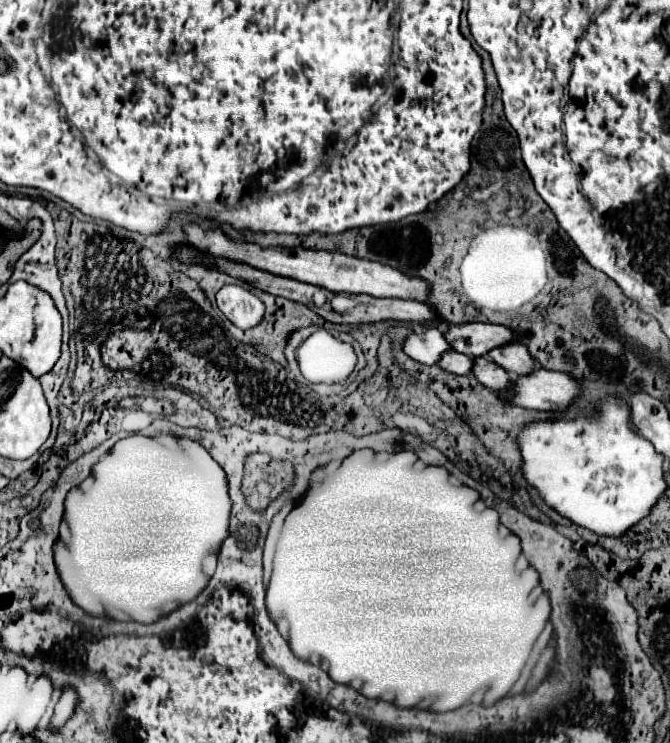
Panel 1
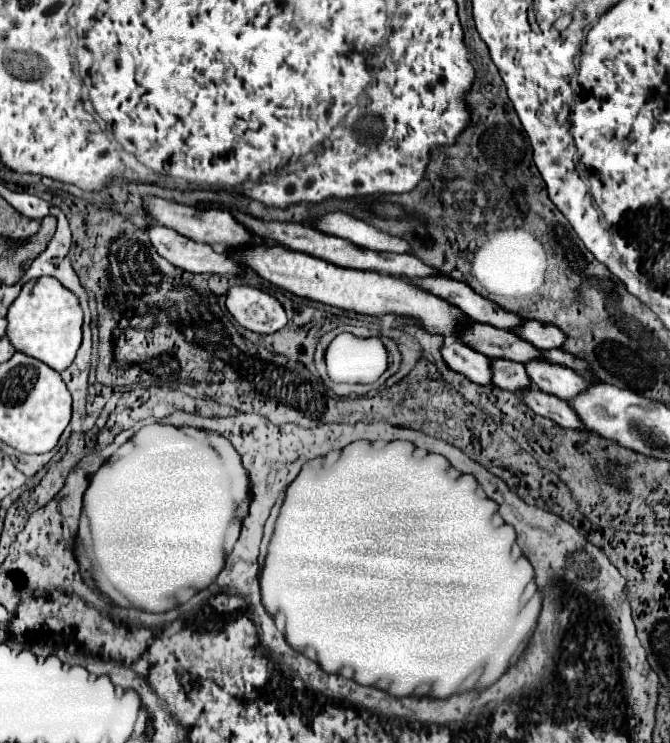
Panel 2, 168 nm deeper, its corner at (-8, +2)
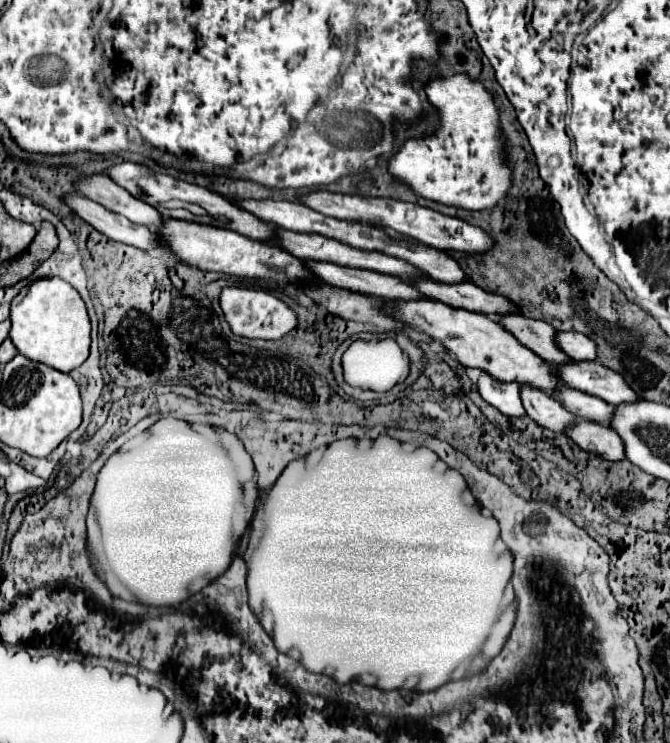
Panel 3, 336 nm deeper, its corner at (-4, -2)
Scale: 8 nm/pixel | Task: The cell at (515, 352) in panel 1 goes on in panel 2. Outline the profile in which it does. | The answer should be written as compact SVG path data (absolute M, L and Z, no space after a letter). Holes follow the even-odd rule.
M532 359L524 363L524 369L538 389L552 393L564 401L570 401L570 397L574 397L574 393L580 393L586 385L586 379L582 379L570 367L552 363L548 359Z

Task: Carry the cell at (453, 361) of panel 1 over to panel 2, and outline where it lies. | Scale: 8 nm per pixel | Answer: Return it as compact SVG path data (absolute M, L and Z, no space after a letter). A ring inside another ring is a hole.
M490 359L490 373L492 383L502 389L510 389L516 393L518 389L530 387L530 379L526 377L522 363L514 363L510 359Z

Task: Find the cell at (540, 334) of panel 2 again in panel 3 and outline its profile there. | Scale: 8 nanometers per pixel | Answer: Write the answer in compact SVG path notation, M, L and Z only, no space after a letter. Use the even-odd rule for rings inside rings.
M558 333L558 345L576 361L596 361L596 343L582 333Z

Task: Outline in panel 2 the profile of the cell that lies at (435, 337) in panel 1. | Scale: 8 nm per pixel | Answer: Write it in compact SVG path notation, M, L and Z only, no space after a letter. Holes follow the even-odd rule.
M448 341L446 345L440 347L440 355L452 371L458 371L458 373L470 377L470 381L474 381L478 385L492 385L490 359L482 353L476 353L466 343Z

